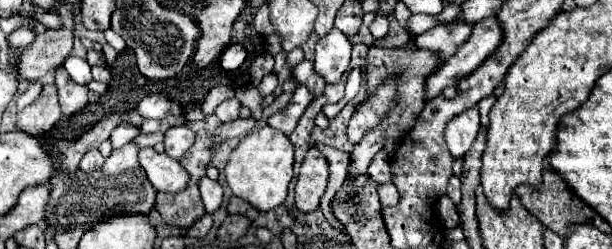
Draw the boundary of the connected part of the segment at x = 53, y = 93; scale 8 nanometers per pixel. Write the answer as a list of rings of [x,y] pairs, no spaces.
[[[53,84],[43,86],[39,98],[25,106],[21,114],[17,114],[17,128],[29,132],[33,136],[41,136],[51,130],[61,118],[61,106],[57,100],[57,88]]]

